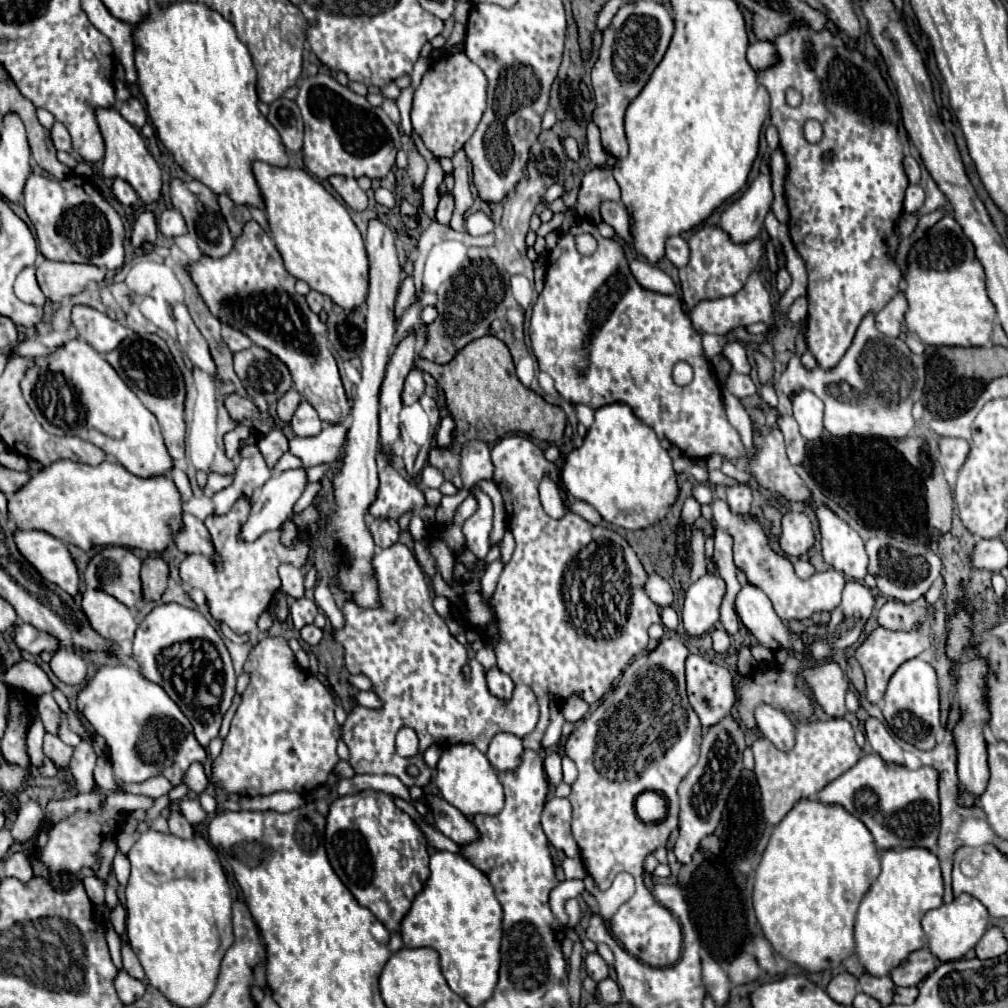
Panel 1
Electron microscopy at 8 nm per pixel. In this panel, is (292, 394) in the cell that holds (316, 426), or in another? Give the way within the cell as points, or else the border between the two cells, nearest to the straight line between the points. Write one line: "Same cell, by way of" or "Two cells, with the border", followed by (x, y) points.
Two cells, with the border (289, 424), (291, 422), (291, 419), (293, 418), (294, 412), (298, 409), (298, 406), (302, 403), (303, 399)

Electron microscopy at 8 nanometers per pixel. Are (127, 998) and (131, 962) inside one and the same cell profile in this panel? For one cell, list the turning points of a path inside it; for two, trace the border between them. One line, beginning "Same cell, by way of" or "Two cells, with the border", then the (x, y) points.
Two cells, with the border (123, 971), (126, 971), (130, 976), (132, 976), (132, 978), (137, 978), (138, 980), (141, 980), (146, 985)

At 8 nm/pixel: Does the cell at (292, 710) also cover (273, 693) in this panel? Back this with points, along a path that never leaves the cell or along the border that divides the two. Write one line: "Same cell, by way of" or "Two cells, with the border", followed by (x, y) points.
Same cell, by way of (283, 703)

